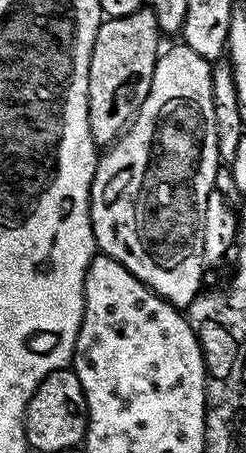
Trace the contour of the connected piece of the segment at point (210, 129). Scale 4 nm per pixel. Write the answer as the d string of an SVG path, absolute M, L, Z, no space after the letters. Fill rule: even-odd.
M178 45L168 51L162 50L157 57L155 73L151 77L151 89L143 101L143 105L137 110L128 127L122 131L121 135L113 144L98 158L95 177L91 185L89 194L89 212L91 213L91 225L93 226L93 236L97 242L97 251L102 255L111 257L123 265L139 281L143 281L157 295L178 309L188 308L189 302L202 290L201 274L207 268L204 255L204 213L207 210L207 197L214 190L216 171L219 166L219 145L217 144L217 126L215 125L215 105L211 97L211 73L213 68L210 60L204 59L195 49L184 45Z

